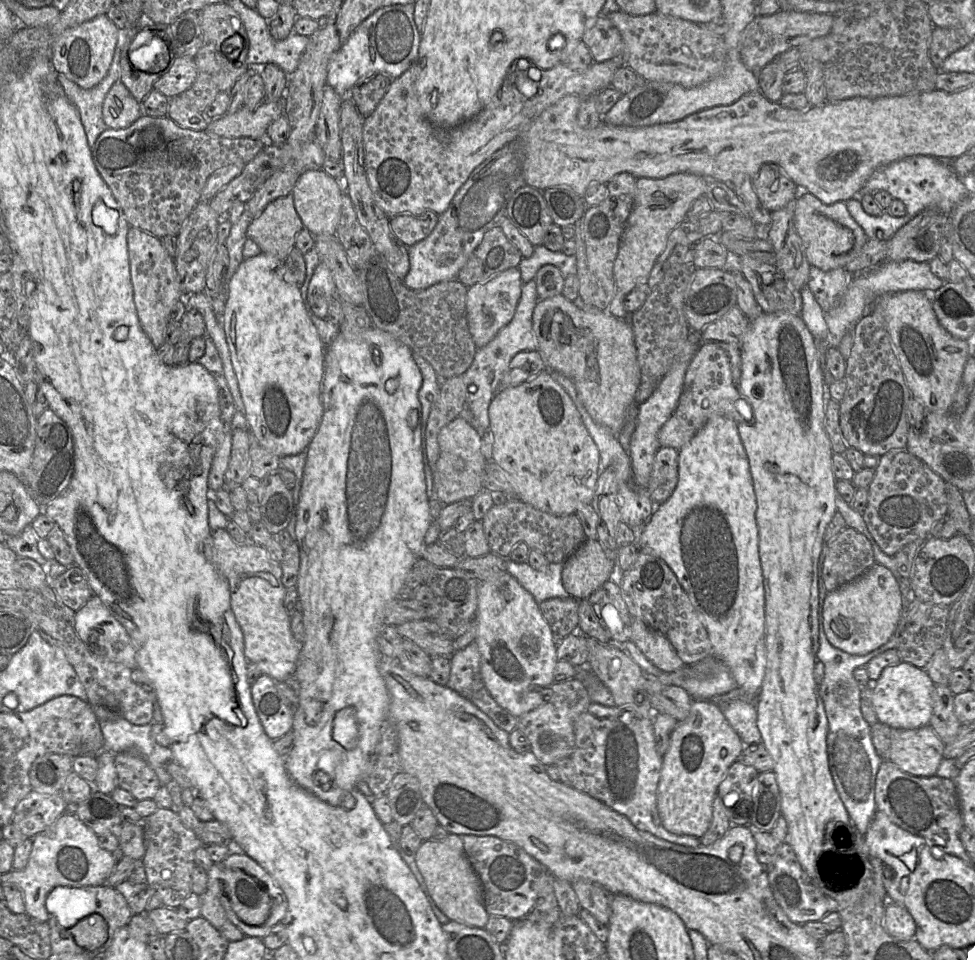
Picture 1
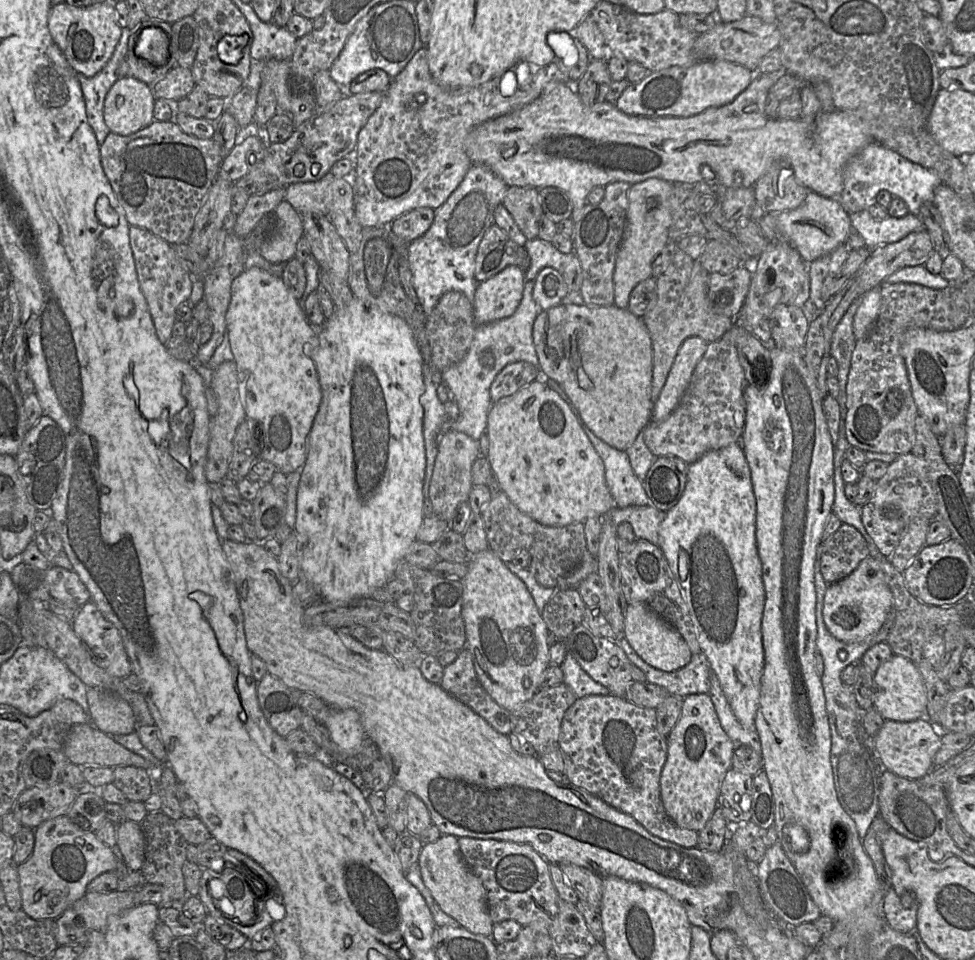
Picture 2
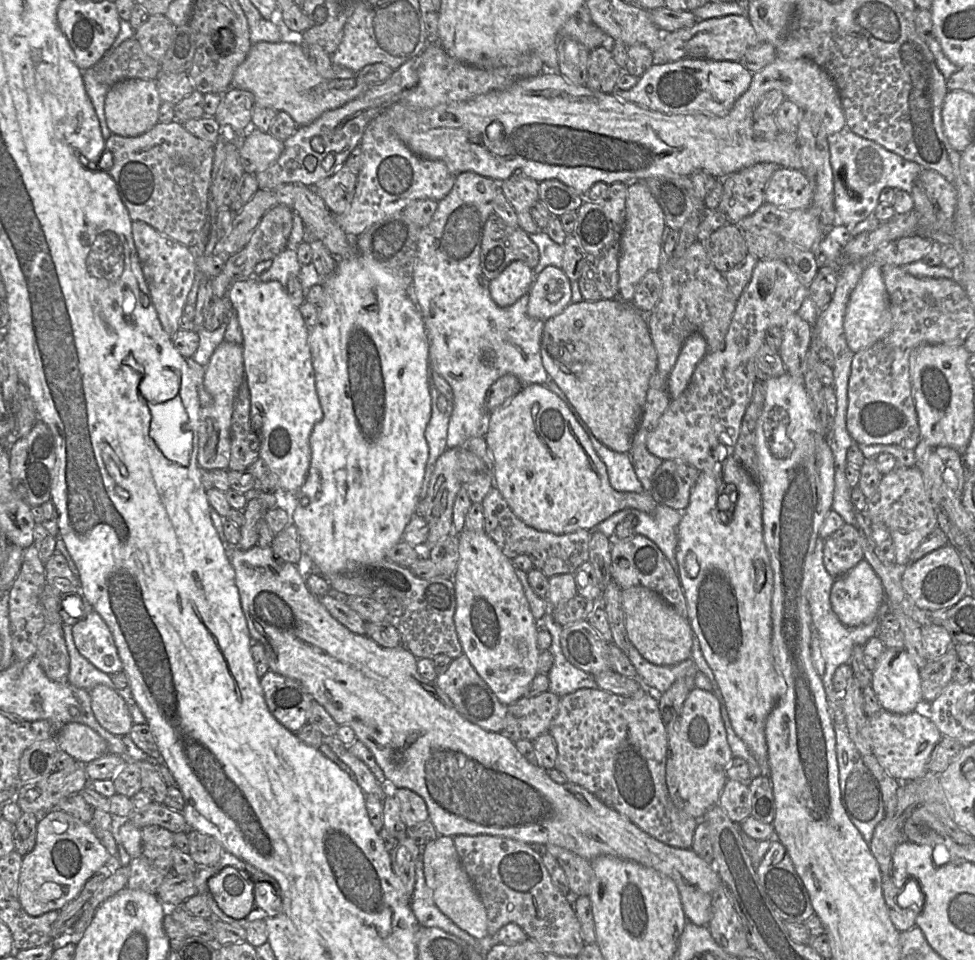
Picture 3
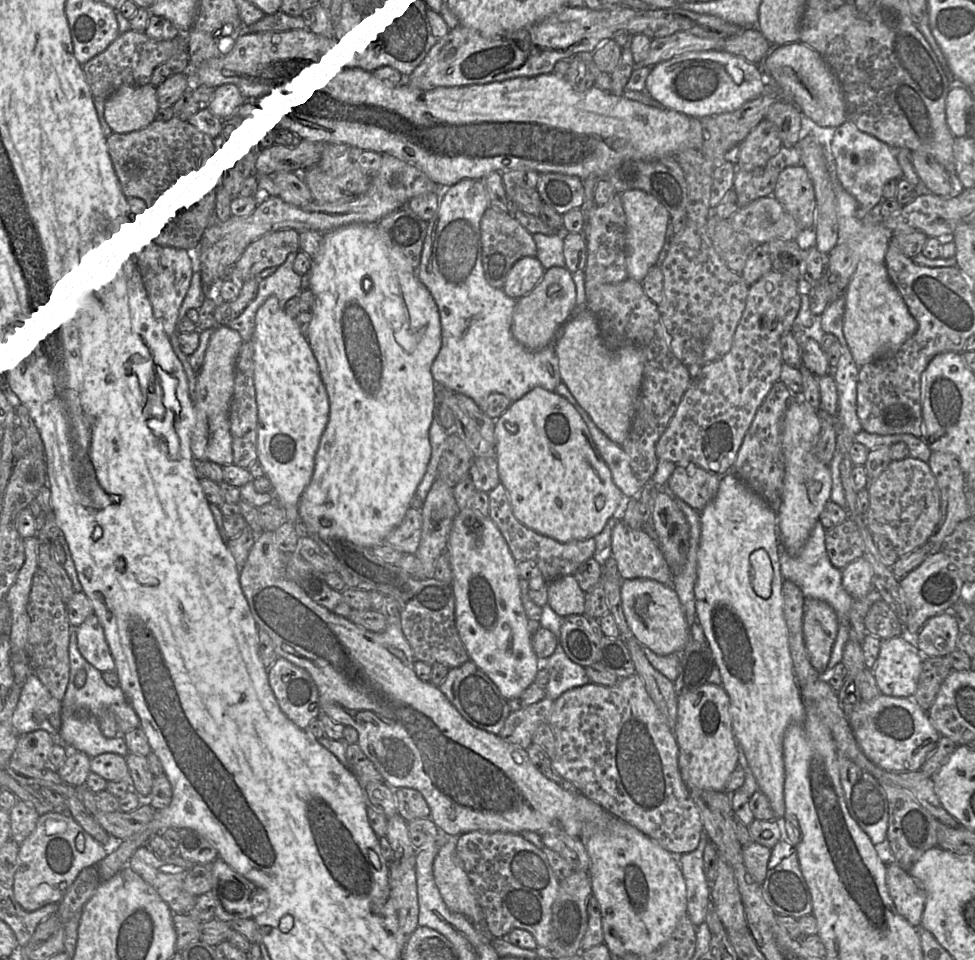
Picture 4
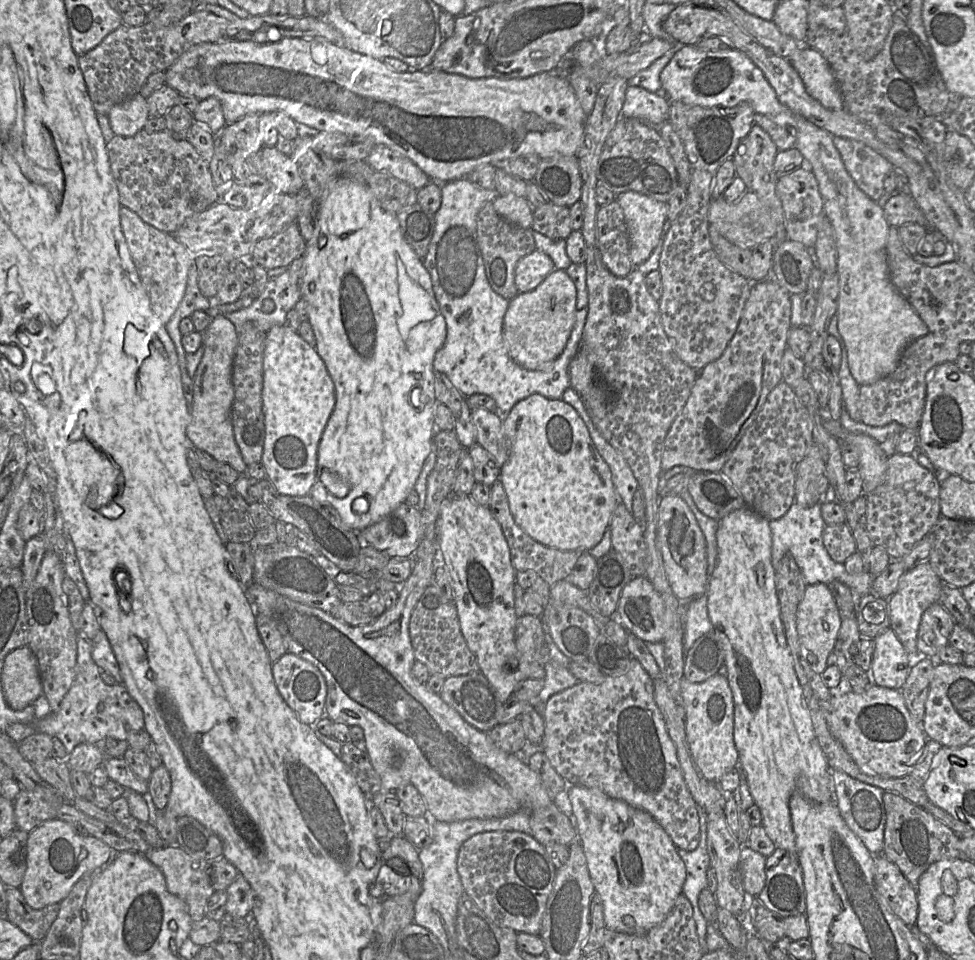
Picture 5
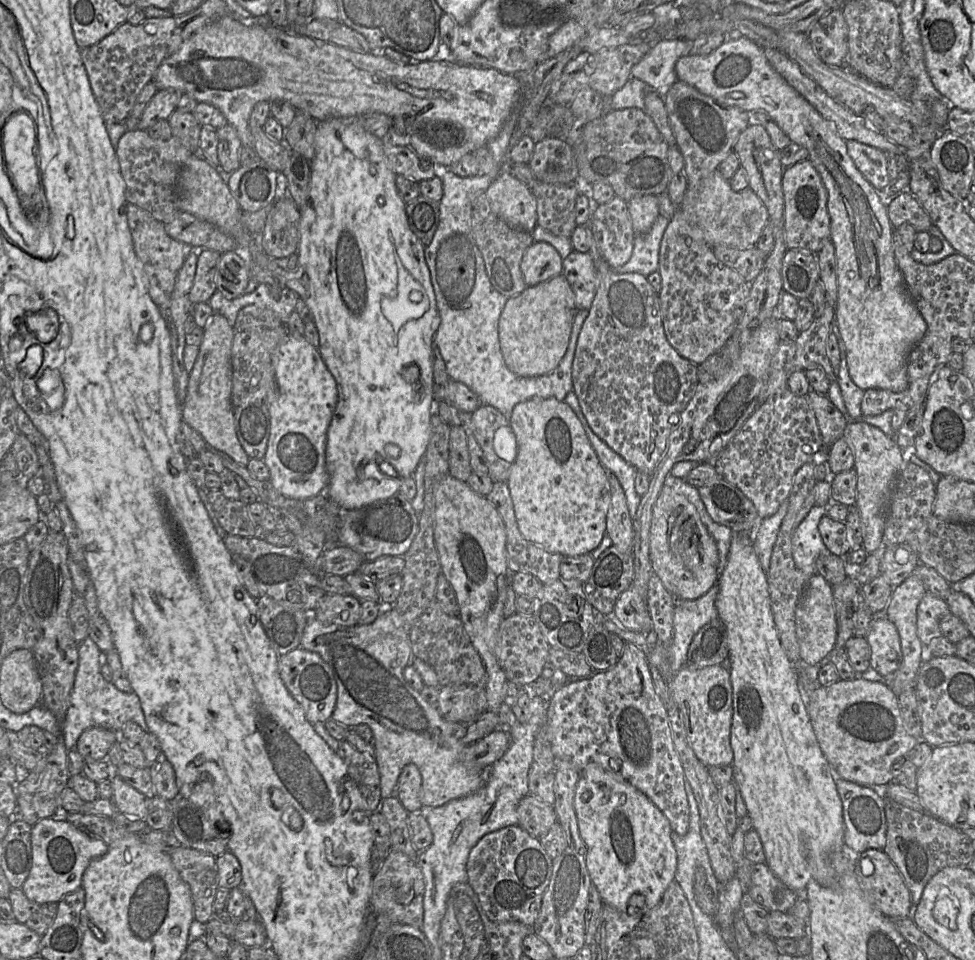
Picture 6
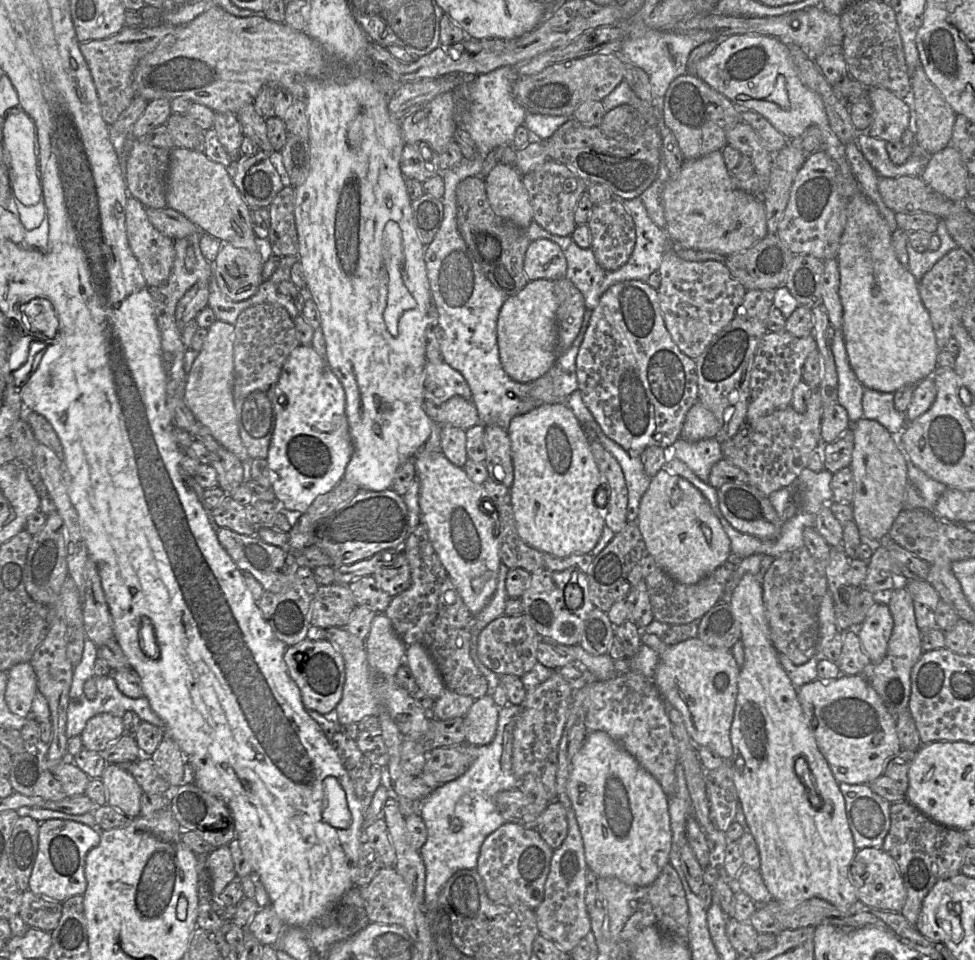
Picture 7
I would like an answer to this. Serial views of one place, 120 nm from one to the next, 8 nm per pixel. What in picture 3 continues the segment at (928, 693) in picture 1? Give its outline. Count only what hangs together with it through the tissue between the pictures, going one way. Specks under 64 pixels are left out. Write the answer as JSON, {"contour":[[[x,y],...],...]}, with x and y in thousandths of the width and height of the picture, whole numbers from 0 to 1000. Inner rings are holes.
{"contour":[[[928,675],[908,676],[894,699],[893,714],[905,739],[914,743],[934,743],[946,730],[944,698]]]}

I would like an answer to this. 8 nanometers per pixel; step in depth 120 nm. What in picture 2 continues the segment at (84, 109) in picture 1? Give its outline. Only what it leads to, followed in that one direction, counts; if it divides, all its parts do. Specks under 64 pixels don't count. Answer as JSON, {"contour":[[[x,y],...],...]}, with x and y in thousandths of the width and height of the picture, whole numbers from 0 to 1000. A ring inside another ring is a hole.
{"contour":[[[125,29],[123,42],[114,60],[99,77],[94,80],[79,77],[87,106],[89,125],[96,138],[101,152],[114,138],[107,127],[107,105],[111,95],[121,83],[120,73],[124,65],[129,63],[133,35],[133,30]]]}

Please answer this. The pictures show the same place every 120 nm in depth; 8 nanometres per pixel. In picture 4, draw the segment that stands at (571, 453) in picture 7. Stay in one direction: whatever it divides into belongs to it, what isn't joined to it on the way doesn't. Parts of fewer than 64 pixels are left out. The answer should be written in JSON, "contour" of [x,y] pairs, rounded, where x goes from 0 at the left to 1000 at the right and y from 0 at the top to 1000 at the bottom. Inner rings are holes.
{"contour":[[[548,404],[525,419],[508,438],[506,465],[512,501],[520,513],[527,539],[552,556],[576,566],[609,560],[639,520],[597,435],[585,420],[568,408]]]}

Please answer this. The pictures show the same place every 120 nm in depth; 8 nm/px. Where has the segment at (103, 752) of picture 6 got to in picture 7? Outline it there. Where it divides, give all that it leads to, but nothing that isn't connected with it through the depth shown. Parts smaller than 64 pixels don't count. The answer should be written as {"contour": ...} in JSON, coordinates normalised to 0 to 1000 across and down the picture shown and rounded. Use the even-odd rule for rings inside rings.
{"contour":[[[103,743],[89,752],[83,771],[86,780],[103,784],[127,765],[126,747]]]}

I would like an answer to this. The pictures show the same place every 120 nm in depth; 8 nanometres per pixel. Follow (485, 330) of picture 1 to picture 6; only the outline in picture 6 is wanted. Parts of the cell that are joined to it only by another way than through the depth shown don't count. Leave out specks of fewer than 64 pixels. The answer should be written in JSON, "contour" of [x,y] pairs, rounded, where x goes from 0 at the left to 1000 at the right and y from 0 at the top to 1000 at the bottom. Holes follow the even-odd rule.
{"contour":[[[547,252],[537,263],[533,280],[541,298],[549,298],[577,283],[577,270],[560,252]]]}

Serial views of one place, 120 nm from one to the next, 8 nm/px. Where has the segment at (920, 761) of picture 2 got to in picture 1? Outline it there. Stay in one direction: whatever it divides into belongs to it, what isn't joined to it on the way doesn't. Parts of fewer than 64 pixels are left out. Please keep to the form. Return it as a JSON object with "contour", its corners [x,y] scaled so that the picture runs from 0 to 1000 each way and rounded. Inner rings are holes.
{"contour":[[[954,755],[939,759],[915,759],[912,793],[941,809],[959,808],[968,791],[969,775]]]}

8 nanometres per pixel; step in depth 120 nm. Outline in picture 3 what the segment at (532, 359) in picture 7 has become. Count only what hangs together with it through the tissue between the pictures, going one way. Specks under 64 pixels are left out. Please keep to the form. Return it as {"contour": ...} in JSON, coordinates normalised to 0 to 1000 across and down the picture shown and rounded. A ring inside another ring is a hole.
{"contour":[[[561,277],[551,286],[544,300],[541,327],[560,335],[587,316],[586,308],[585,292],[575,279]]]}

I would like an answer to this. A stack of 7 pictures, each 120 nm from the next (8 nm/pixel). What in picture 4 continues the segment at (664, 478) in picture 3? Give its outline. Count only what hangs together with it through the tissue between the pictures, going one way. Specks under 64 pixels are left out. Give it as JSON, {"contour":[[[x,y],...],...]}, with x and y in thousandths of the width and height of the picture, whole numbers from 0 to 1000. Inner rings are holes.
{"contour":[[[711,482],[694,484],[681,509],[719,533],[734,517],[738,497]]]}

